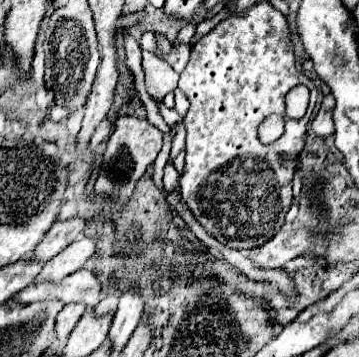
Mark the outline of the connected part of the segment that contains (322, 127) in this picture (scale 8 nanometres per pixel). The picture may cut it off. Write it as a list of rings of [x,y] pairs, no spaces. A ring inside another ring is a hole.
[[[325,95],[325,99],[323,99],[323,103],[321,103],[321,109],[319,109],[317,117],[315,117],[313,123],[311,123],[315,135],[319,135],[319,137],[329,137],[329,135],[335,133],[335,129],[333,129],[333,119],[331,119],[333,107],[335,107],[335,99],[333,99],[331,95]]]

